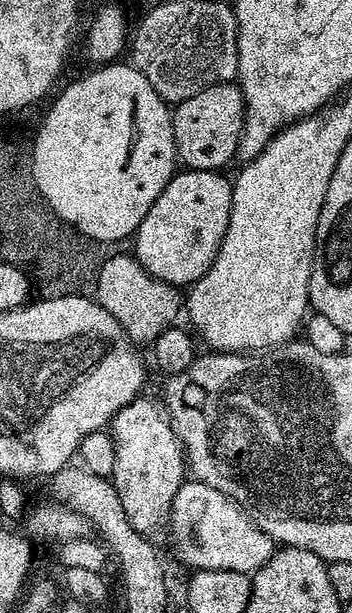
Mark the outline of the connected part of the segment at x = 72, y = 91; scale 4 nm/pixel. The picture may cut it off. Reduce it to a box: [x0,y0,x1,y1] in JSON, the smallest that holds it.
[33,63,174,243]

